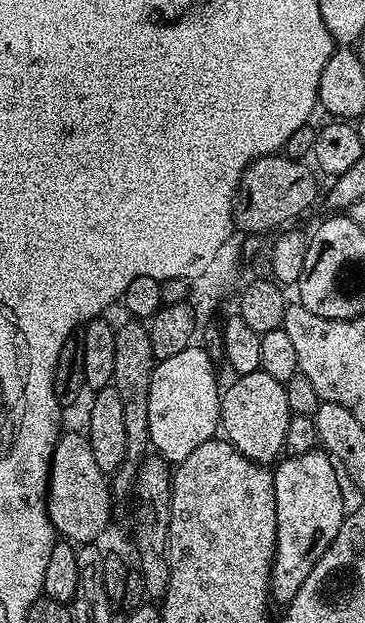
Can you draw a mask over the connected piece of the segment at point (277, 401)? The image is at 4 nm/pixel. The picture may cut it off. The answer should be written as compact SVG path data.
M262 370L237 375L234 380L229 388L221 391L220 430L243 457L262 465L272 464L285 451L287 421L291 414L285 385L275 381L275 377L267 377Z

